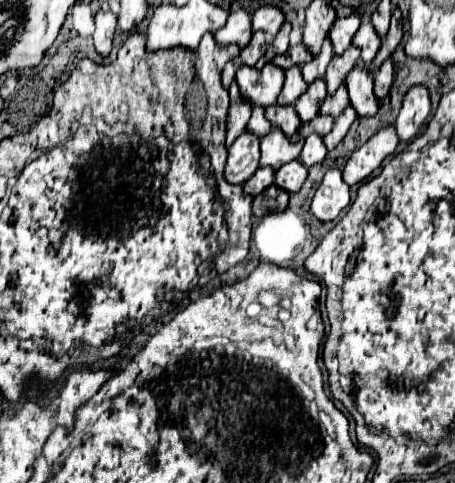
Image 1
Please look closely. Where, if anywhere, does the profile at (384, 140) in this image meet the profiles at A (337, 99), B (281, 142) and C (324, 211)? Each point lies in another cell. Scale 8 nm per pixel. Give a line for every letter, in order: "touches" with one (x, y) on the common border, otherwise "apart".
A: apart
B: apart
C: touches (344, 180)

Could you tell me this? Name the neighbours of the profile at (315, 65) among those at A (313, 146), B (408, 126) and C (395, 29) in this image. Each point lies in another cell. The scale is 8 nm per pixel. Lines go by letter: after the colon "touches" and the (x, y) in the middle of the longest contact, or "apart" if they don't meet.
A: apart
B: apart
C: apart

